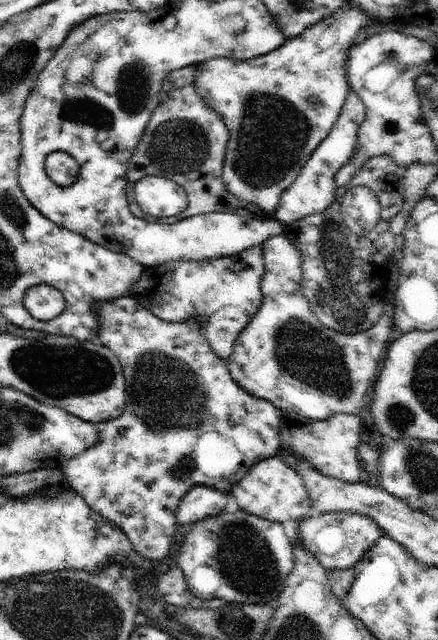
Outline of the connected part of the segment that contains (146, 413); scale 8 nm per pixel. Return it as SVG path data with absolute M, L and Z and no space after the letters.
M124 295L124 297L118 297L110 303L102 303L102 301L96 301L96 305L92 307L96 311L96 317L98 317L98 339L100 339L102 345L106 345L112 349L112 353L116 355L125 375L126 387L127 387L127 399L125 400L126 407L124 413L120 414L120 417L114 419L114 421L108 421L108 423L97 424L98 437L100 441L86 449L82 455L74 457L74 459L65 460L60 468L66 475L66 480L69 482L71 489L76 491L82 496L82 499L86 501L86 505L100 513L102 517L114 521L122 531L126 534L126 537L130 540L130 543L136 551L140 553L142 557L146 559L163 559L172 553L175 546L174 535L176 533L176 513L177 507L180 507L180 501L182 497L194 487L194 485L207 485L216 487L218 491L222 491L228 495L229 491L238 483L240 475L246 475L250 471L250 467L254 467L260 459L270 459L277 455L279 450L279 426L281 425L281 419L284 415L269 401L263 399L256 399L252 395L248 395L244 389L231 378L230 370L228 369L228 362L219 358L215 353L204 333L202 333L202 327L206 327L204 323L208 319L202 319L202 317L190 317L186 321L166 321L156 317L153 313L150 313L143 305L136 301L136 298L132 295Z

